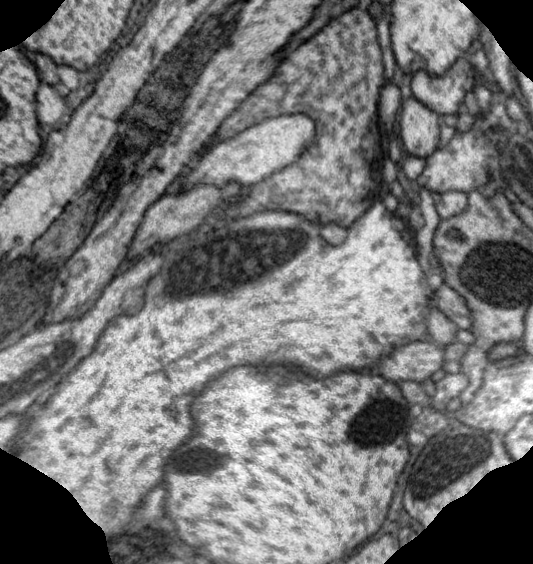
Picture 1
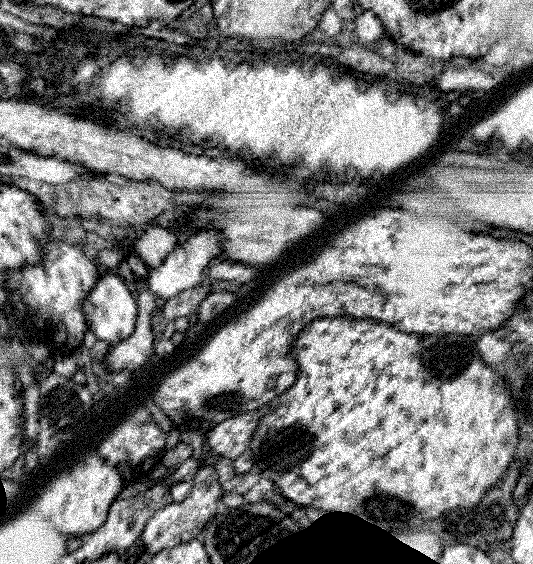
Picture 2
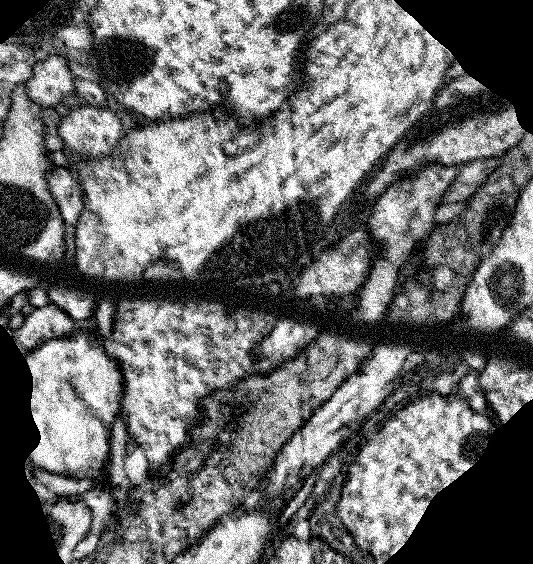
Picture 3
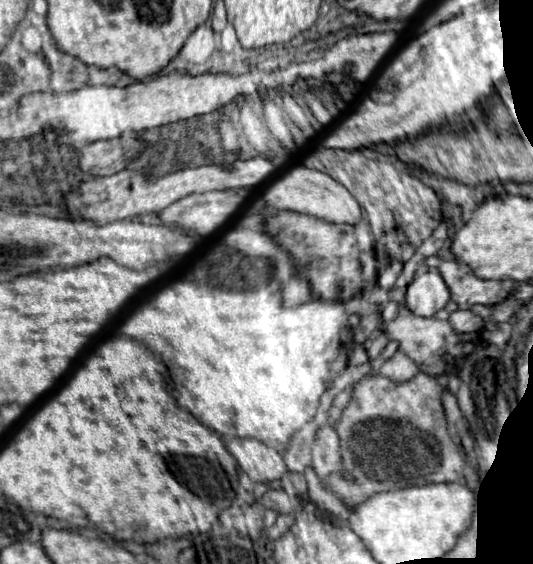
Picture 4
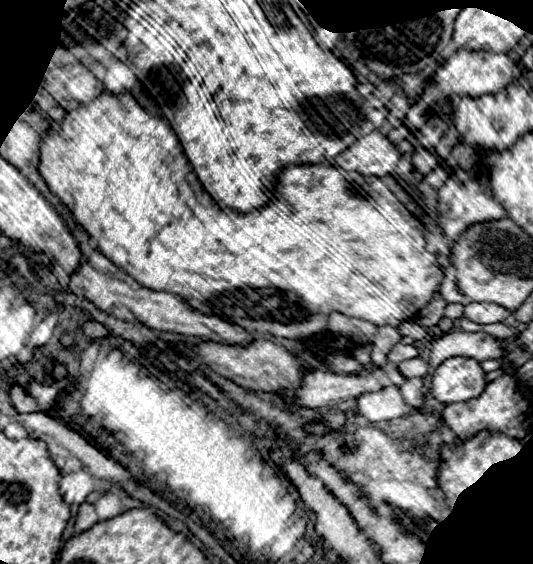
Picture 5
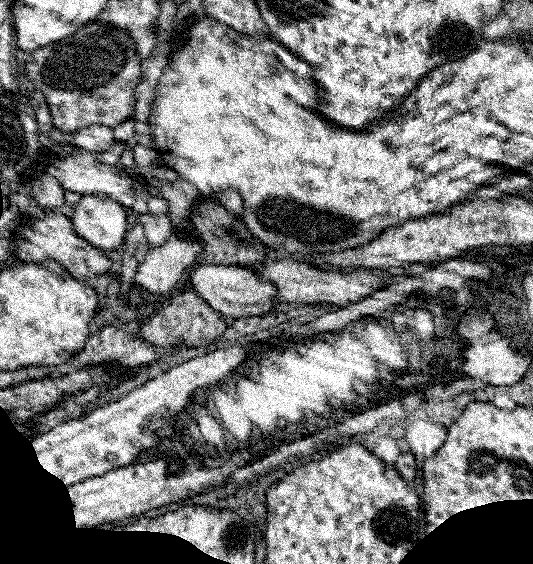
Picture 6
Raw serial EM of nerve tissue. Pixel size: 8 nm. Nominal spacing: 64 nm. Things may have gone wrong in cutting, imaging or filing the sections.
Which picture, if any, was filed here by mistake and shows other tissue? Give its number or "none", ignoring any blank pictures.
none

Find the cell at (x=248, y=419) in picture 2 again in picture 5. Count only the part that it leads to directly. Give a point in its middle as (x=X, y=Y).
(x=373, y=155)

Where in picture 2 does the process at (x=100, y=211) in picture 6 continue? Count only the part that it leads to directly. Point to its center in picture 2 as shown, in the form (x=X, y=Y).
(x=113, y=310)

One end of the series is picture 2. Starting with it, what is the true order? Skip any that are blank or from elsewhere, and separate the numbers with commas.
2, 5, 6, 4, 1, 3

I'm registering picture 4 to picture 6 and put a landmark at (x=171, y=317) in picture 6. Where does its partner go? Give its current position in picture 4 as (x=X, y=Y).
(x=390, y=196)

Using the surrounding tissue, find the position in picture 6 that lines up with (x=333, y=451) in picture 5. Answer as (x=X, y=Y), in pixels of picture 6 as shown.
(x=172, y=339)

